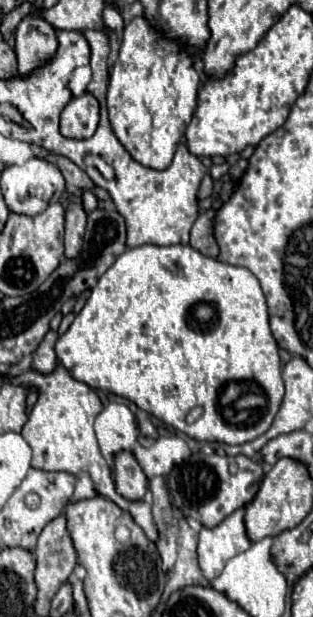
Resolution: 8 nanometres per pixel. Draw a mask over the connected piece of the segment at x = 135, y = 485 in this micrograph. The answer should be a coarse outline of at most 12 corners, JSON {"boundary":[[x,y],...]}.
{"boundary":[[131,451],[115,455],[117,493],[143,499],[147,477]]}

